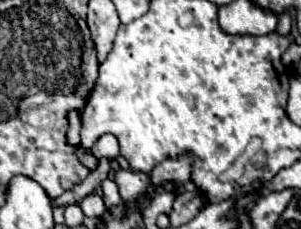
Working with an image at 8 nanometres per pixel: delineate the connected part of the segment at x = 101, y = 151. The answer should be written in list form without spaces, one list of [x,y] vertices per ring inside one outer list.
[[[105,134],[101,136],[91,149],[92,155],[96,159],[114,159],[118,155],[118,143],[116,143],[116,137],[112,134]]]

